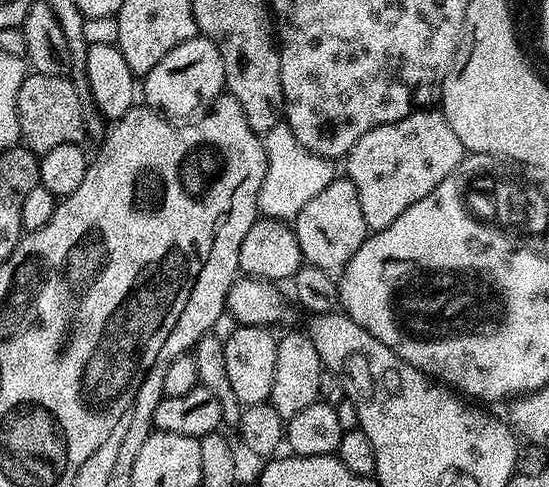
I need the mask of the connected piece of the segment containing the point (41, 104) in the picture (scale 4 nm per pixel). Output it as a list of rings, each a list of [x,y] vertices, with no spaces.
[[[25,73],[22,88],[18,88],[20,142],[38,156],[50,152],[50,148],[59,148],[61,144],[83,143],[86,138],[84,107],[85,103],[78,96],[71,77]]]

